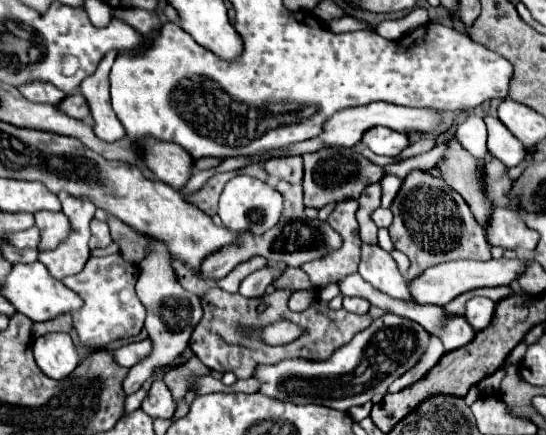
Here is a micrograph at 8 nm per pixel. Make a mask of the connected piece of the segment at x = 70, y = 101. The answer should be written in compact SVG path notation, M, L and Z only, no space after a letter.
M74 93L74 95L68 95L60 105L58 109L62 113L66 113L68 117L74 117L74 119L88 119L90 117L90 107L88 107L88 101L82 93Z

